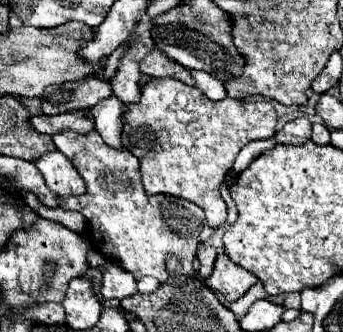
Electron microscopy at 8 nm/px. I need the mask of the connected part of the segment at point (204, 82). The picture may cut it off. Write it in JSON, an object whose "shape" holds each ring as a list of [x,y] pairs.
{"shape":[[[193,70],[191,74],[193,74],[195,82],[197,82],[197,88],[205,96],[209,96],[211,100],[223,100],[223,98],[227,98],[227,90],[225,90],[225,84],[221,80],[217,80],[215,76],[211,76],[211,74],[203,72],[203,70]]]}

